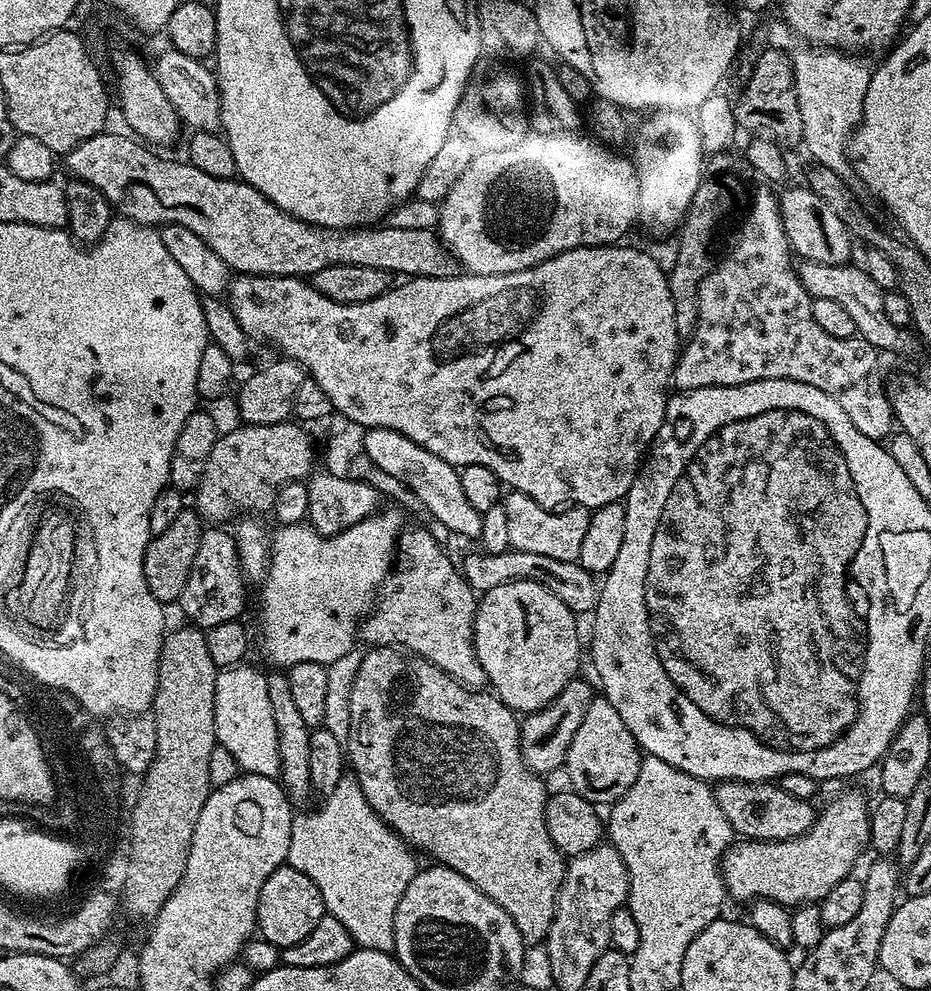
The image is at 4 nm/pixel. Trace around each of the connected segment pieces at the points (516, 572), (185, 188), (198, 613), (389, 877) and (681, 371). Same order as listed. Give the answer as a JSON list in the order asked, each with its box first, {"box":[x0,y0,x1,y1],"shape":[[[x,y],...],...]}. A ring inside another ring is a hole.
[{"box":[462,547,600,613],"shape":[[[510,547],[505,552],[485,552],[475,550],[462,563],[464,581],[471,586],[473,592],[483,594],[494,590],[494,586],[506,586],[506,582],[525,580],[538,582],[538,586],[546,586],[554,598],[562,598],[566,606],[574,613],[595,613],[596,604],[600,601],[598,580],[593,573],[588,572],[580,563],[571,560],[562,562],[558,558],[550,558],[543,554],[530,554],[527,550]]]},{"box":[66,130,458,278],"shape":[[[105,130],[82,142],[77,148],[66,153],[71,175],[78,180],[85,180],[94,186],[108,199],[113,209],[123,219],[132,220],[135,224],[163,226],[177,224],[186,226],[186,230],[194,230],[222,262],[233,273],[246,276],[298,276],[310,278],[318,274],[318,270],[326,270],[326,266],[349,264],[350,266],[374,266],[378,270],[386,270],[389,274],[401,272],[401,277],[413,276],[454,276],[458,272],[458,260],[440,245],[441,237],[431,228],[418,230],[402,230],[387,226],[361,226],[359,228],[318,228],[305,220],[286,214],[274,202],[266,199],[254,186],[244,183],[239,178],[223,180],[210,178],[210,174],[202,174],[194,165],[180,160],[167,160],[164,156],[155,156],[151,147],[145,146],[139,139],[131,135],[119,136],[116,132]]]},{"box":[178,526,248,630],"shape":[[[224,526],[205,527],[198,542],[198,554],[194,554],[194,566],[190,566],[190,578],[186,578],[186,590],[182,590],[178,601],[189,616],[191,623],[205,630],[222,626],[222,622],[240,620],[243,617],[244,603],[248,600],[244,571],[240,569],[238,548],[231,531]]]},{"box":[287,774,418,952],"shape":[[[346,774],[340,780],[336,802],[338,806],[324,806],[319,810],[312,820],[313,828],[302,828],[300,821],[293,821],[287,863],[314,882],[322,895],[325,911],[345,926],[359,947],[379,952],[393,951],[394,914],[397,913],[402,894],[417,874],[418,863],[412,856],[411,847],[388,827],[366,801],[360,784],[353,775]]]},{"box":[671,187,894,441],"shape":[[[764,187],[757,190],[732,249],[718,260],[698,290],[696,329],[679,349],[671,383],[679,391],[689,392],[699,388],[733,388],[755,380],[802,382],[822,390],[822,394],[830,394],[830,398],[834,398],[834,402],[846,410],[850,422],[854,422],[854,426],[858,426],[866,438],[887,441],[894,432],[894,417],[885,381],[876,377],[881,353],[870,346],[870,342],[859,338],[830,338],[830,334],[826,334],[826,330],[821,330],[818,322],[814,322],[813,298],[796,273],[794,253],[788,247],[786,230],[782,226],[780,201],[777,193],[771,192],[771,187]]]}]

